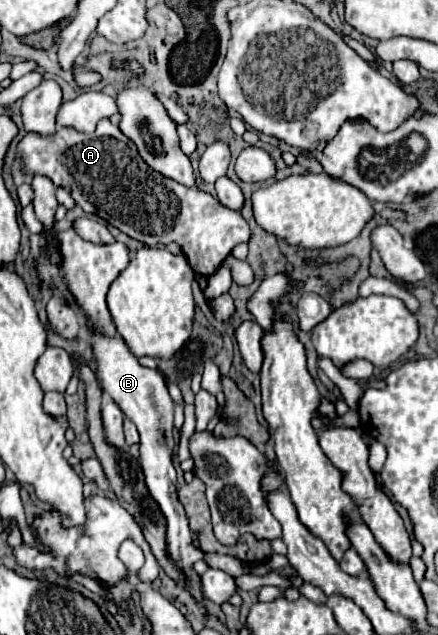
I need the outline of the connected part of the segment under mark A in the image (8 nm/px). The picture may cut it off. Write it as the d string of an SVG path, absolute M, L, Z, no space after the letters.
M102 119L94 133L80 133L72 127L60 127L54 135L40 137L38 133L28 133L18 143L18 153L24 159L24 171L32 175L46 175L52 179L54 185L66 189L78 207L86 213L94 213L106 223L114 225L122 233L130 235L132 239L148 245L148 247L166 247L168 243L178 243L182 253L186 255L190 267L200 275L212 275L226 255L234 249L236 243L248 241L250 229L248 223L242 219L240 213L222 207L212 195L184 187L158 171L150 169L136 151L136 145L122 135L122 131L112 125L108 119Z

